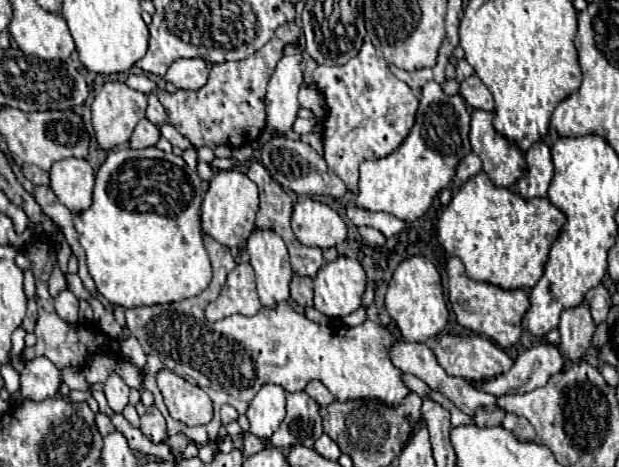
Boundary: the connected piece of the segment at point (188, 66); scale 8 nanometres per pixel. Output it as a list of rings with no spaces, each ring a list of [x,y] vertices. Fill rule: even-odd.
[[[181,59],[175,61],[165,79],[173,83],[177,89],[201,89],[207,83],[209,67],[201,59]]]

